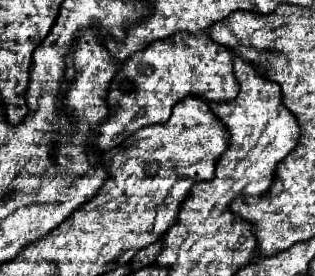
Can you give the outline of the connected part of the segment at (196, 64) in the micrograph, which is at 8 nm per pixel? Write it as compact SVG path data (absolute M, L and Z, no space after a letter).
M176 32L166 40L156 40L150 46L146 46L144 50L132 54L124 64L122 64L122 78L120 72L114 76L112 84L110 84L110 92L108 92L108 106L110 106L110 116L100 124L98 138L92 140L94 148L100 152L112 150L116 146L120 146L128 136L132 136L136 130L150 126L150 124L160 124L166 122L170 118L170 112L174 108L174 104L178 104L182 98L186 96L200 96L206 102L228 102L238 94L238 80L234 78L234 70L232 70L232 58L234 52L228 50L226 46L214 42L210 38L208 32Z

